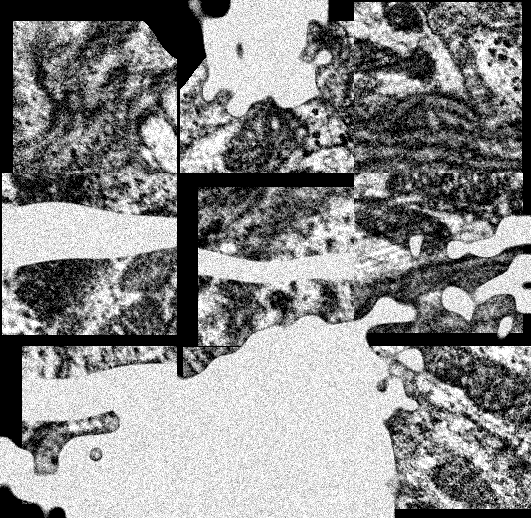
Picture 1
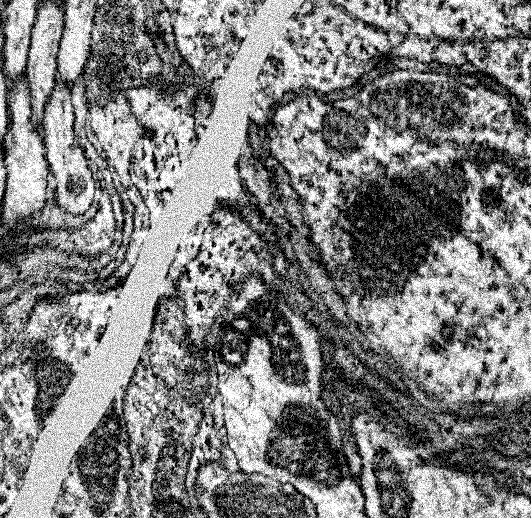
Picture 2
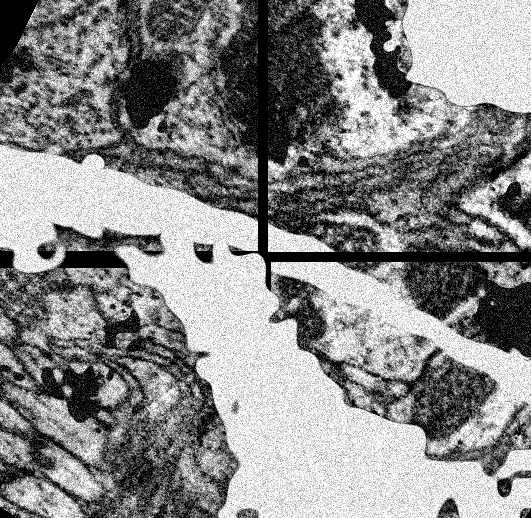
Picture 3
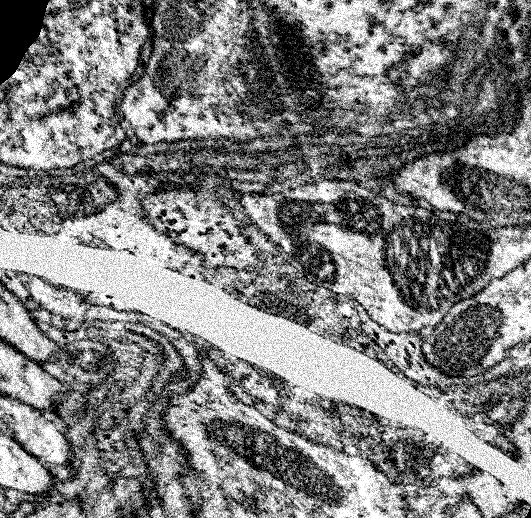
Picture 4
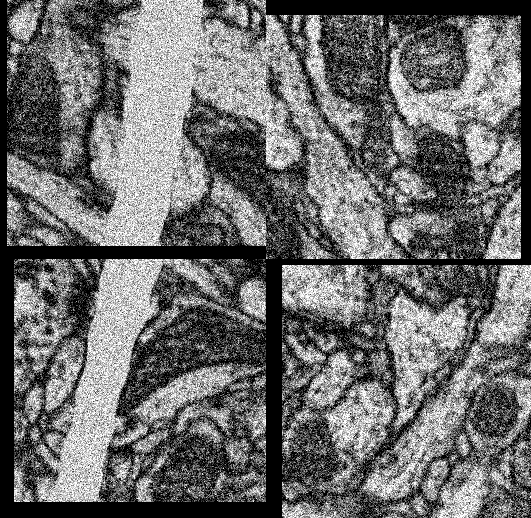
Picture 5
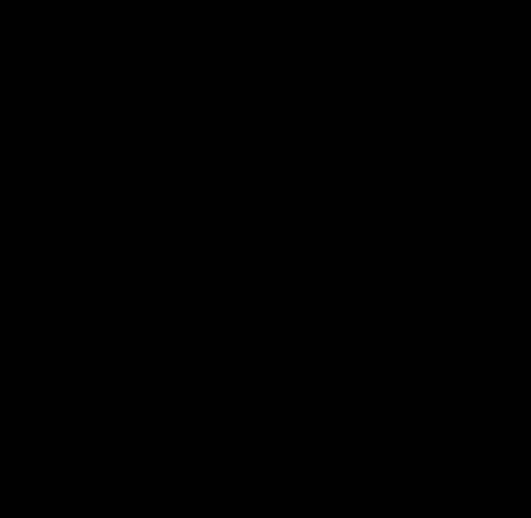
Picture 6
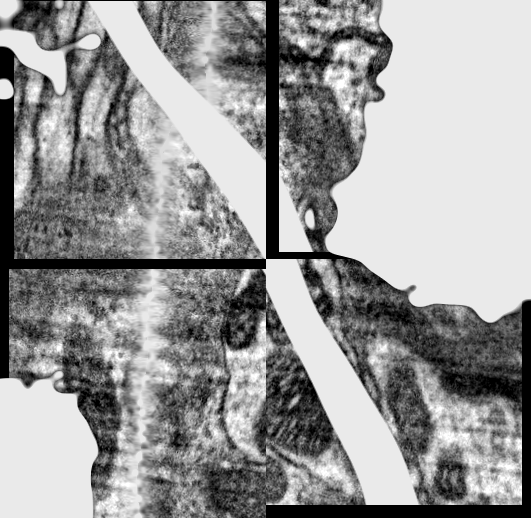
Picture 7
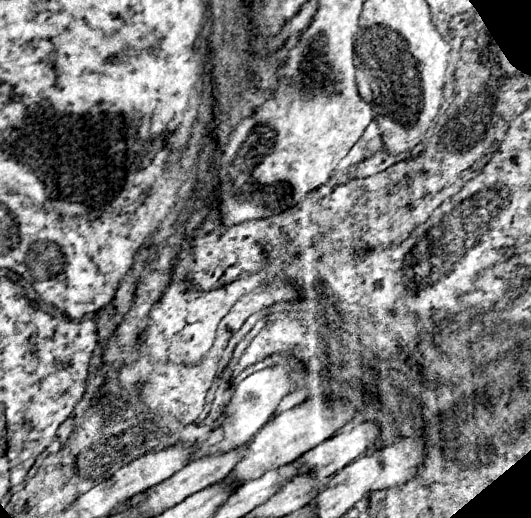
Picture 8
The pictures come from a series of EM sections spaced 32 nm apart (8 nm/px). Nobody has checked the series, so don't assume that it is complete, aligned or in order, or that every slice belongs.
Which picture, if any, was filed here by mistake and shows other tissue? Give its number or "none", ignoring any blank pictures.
5

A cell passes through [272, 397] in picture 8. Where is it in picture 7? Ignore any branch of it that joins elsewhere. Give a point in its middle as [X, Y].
[95, 104]

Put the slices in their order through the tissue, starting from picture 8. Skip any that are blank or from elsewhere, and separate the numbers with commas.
8, 3, 2, 7, 4, 1

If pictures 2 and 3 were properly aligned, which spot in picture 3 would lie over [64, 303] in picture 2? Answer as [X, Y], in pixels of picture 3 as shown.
[203, 439]

